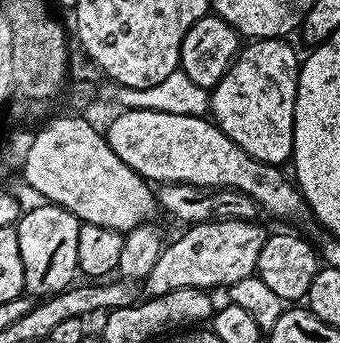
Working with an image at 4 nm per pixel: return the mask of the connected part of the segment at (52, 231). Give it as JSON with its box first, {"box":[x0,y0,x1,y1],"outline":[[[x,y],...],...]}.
{"box":[16,204,80,296],"outline":[[[41,204],[35,210],[28,209],[21,215],[16,223],[18,231],[18,247],[20,248],[20,260],[24,280],[22,281],[25,293],[30,296],[49,296],[58,294],[75,281],[74,274],[79,273],[78,253],[76,252],[76,240],[80,240],[80,223],[72,212],[68,212],[63,206],[53,204]]]}

